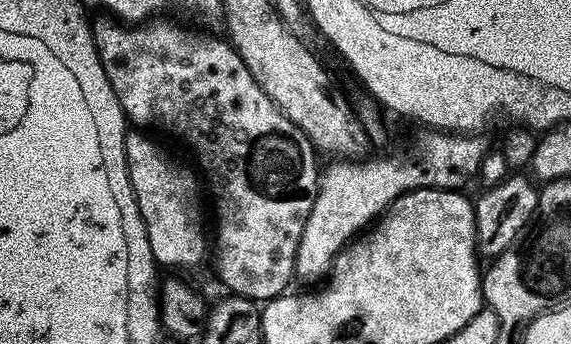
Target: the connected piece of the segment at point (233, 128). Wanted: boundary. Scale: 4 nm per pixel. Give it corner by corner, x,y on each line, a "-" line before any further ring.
102,17
106,19
93,20
92,34
94,37
94,48
98,50
100,61
104,65
104,73
112,85
112,89
118,98
118,104
122,106
122,114
126,116
131,124
142,129
159,127
178,139
183,139
192,150
198,154
198,163
202,166
201,174
204,183
210,186
214,194
214,211
218,214
218,248
213,248
212,263
218,266
218,279
227,288
227,292
235,295
243,295
245,299
255,301
269,301
278,298
287,290
290,279
295,278
294,258
300,245
300,237
304,233
304,225
308,221
308,213
312,213
312,205
316,201
318,192
318,180
320,178
320,163
314,160
316,148
309,137
298,128
292,120
270,99
268,93
256,83
252,73
248,71
248,65
238,56
236,48
225,38
217,39
214,35
201,35
198,31
189,31
178,23
173,23
166,17
154,17
149,21
143,21
137,25
127,25
113,17

